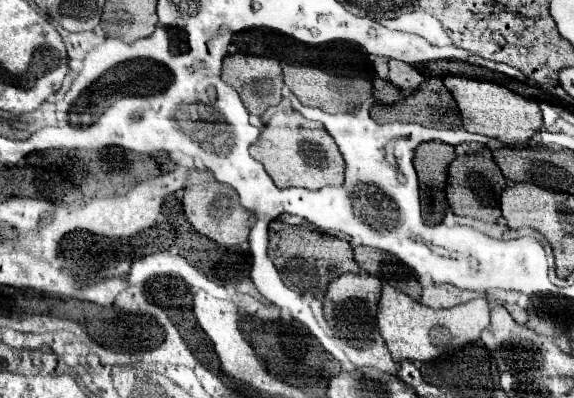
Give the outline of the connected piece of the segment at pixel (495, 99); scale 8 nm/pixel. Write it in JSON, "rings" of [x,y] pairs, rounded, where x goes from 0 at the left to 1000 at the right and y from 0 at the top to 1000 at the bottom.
{"rings":[[[774,191],[774,216],[787,231],[805,286],[805,312],[815,332],[864,347],[882,367],[906,367],[920,357],[944,317],[944,281],[937,256],[895,236],[878,216],[808,191]]]}

